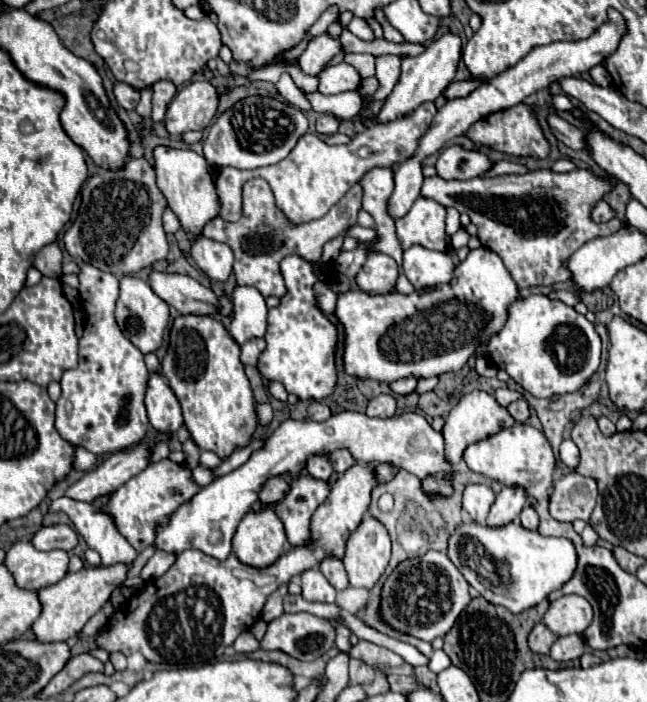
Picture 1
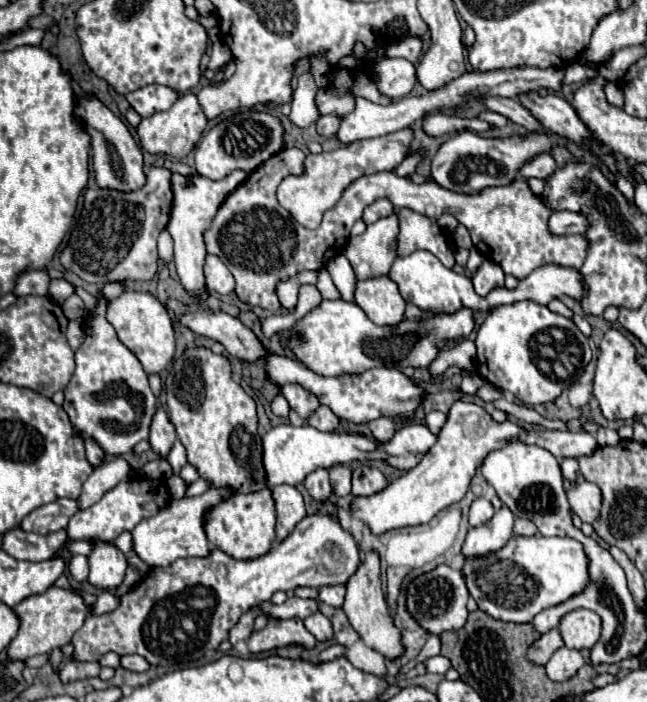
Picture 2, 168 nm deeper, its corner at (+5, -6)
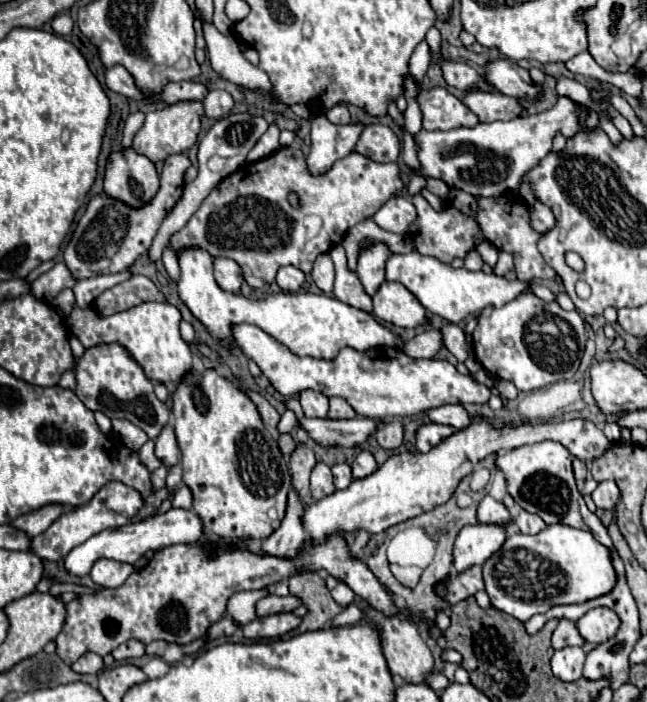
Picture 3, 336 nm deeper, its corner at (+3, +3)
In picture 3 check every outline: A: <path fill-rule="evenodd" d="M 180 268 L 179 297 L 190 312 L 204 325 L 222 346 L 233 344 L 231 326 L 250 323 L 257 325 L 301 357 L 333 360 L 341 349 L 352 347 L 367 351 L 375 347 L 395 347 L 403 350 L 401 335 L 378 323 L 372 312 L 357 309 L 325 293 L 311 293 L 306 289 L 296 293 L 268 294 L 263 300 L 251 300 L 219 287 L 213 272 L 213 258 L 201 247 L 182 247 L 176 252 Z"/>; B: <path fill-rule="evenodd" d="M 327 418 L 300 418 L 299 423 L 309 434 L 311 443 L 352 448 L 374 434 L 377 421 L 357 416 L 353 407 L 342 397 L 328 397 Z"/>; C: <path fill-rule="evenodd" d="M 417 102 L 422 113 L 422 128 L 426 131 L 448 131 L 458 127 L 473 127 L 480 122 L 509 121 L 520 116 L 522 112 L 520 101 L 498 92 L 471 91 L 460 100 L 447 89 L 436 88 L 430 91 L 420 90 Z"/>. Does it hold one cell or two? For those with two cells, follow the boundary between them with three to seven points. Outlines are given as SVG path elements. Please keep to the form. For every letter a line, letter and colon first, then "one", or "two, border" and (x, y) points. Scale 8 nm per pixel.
A: one
B: two, border (357, 417), (342, 418), (327, 418)
C: two, border (462, 100), (471, 111), (480, 121)

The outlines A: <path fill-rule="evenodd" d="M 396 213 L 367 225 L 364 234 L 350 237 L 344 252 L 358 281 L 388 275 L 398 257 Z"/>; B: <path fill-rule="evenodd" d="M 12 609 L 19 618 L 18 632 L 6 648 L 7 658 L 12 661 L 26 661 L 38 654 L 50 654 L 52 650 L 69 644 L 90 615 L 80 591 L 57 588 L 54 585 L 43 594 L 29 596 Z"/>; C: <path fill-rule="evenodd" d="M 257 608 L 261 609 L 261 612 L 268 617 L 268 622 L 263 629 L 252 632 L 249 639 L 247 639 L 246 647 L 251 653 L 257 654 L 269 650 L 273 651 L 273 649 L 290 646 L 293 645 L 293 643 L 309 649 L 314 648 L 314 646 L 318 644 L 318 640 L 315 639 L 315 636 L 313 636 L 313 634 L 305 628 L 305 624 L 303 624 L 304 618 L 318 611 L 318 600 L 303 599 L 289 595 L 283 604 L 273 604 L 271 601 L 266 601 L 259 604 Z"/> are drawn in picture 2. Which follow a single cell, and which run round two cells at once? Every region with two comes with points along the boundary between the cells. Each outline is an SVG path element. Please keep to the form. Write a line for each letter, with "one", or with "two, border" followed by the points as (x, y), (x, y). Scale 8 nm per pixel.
A: one
B: one
C: two, border (268, 618), (298, 617), (302, 620)

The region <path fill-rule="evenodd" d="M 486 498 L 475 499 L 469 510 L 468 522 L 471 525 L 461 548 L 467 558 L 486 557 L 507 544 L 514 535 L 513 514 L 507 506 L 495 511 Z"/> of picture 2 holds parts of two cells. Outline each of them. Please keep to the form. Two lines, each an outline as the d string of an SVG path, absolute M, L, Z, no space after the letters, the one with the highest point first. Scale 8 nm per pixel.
M486 498L475 499L469 510L468 522L471 527L483 526L488 520L491 520L496 512L491 504L491 501Z
M502 506L483 526L470 527L461 554L467 559L486 557L499 551L514 535L514 519L511 510Z

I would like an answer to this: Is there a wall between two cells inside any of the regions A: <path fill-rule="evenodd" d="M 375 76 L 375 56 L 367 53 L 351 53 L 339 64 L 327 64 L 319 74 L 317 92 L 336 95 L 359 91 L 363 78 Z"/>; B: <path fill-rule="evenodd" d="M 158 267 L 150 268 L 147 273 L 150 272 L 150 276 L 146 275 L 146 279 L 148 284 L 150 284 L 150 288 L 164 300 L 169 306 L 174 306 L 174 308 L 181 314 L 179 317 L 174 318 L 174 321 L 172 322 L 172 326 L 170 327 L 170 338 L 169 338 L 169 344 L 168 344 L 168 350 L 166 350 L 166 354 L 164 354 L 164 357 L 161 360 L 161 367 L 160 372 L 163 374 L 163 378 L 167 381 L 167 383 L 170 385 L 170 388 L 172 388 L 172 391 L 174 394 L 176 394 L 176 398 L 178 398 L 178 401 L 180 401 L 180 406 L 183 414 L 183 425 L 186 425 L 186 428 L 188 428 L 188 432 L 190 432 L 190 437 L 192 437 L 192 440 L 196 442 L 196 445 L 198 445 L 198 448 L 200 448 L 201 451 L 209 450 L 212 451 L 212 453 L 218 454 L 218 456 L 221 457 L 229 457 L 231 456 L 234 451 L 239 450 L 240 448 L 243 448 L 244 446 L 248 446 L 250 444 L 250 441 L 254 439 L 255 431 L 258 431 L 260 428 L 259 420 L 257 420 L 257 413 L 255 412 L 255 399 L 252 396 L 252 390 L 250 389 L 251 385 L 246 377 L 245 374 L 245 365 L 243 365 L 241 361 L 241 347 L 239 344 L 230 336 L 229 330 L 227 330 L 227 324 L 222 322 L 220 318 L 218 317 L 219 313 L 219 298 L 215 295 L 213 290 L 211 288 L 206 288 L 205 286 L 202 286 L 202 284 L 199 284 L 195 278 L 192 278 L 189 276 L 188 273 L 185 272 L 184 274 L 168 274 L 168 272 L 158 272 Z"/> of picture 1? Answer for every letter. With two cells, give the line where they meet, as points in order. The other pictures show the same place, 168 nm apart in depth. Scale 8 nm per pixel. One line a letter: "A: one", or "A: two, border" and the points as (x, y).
A: two, border (343, 61), (349, 63), (362, 78)
B: two, border (181, 314), (200, 313), (217, 316)

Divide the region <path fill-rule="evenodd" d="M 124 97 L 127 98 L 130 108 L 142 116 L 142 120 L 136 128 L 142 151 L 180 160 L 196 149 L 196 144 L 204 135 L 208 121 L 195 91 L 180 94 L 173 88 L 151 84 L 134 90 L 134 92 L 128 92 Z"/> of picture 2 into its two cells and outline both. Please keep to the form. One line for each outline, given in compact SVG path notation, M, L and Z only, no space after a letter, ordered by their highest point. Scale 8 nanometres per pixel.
M151 84L134 90L134 92L128 92L124 97L127 98L130 108L133 108L142 118L147 118L153 116L156 112L169 110L180 95L173 88Z
M191 91L182 93L169 110L156 112L153 116L142 118L139 126L136 128L136 132L137 136L139 136L139 145L142 151L180 160L196 149L196 144L204 135L207 125L207 117L198 102L196 92Z

